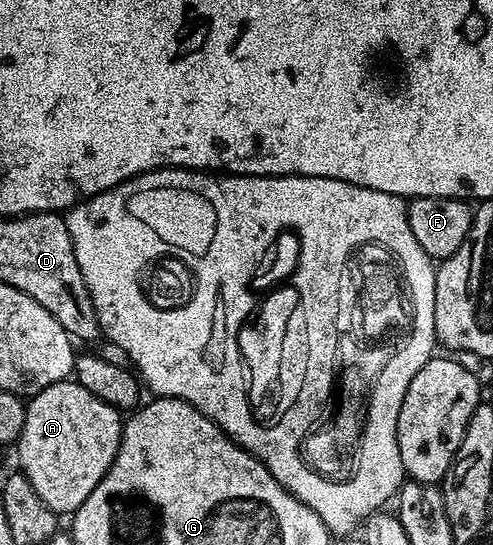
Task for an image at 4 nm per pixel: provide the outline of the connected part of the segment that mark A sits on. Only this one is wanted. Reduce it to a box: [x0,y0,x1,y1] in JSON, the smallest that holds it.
[16,379,123,515]

